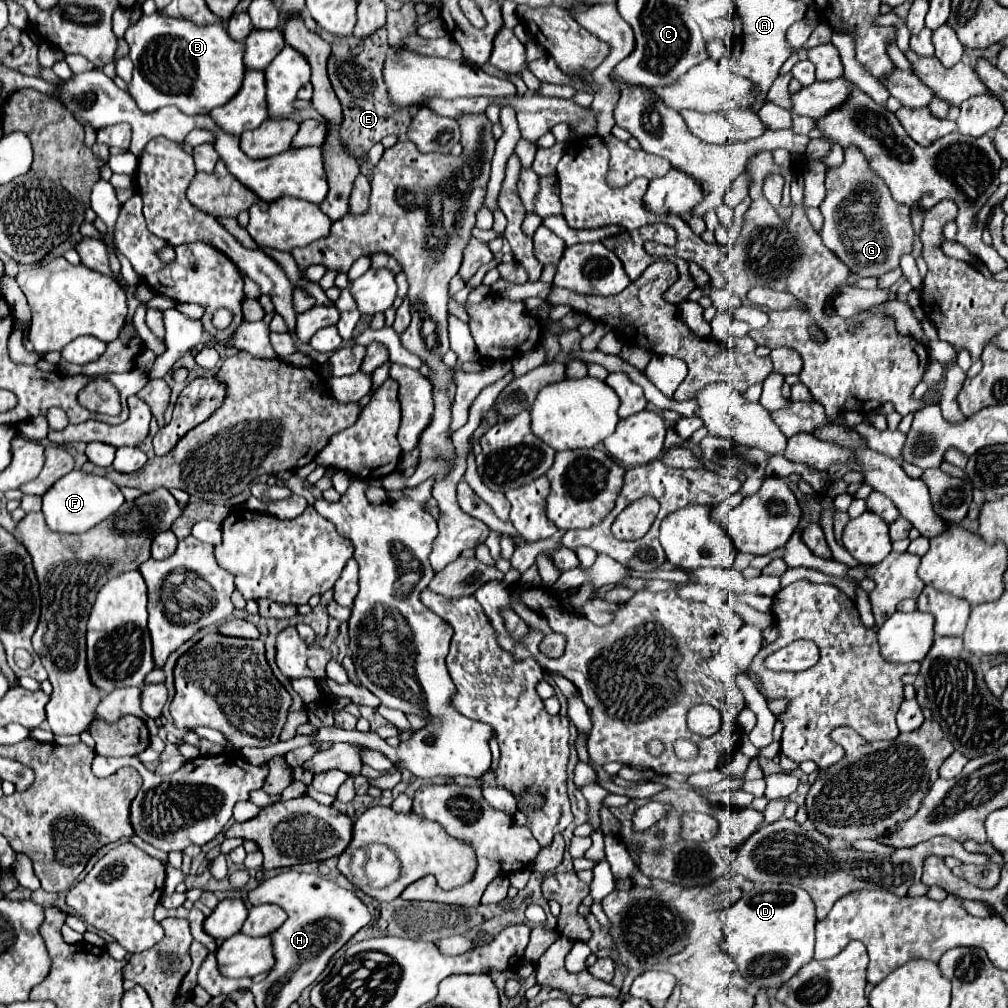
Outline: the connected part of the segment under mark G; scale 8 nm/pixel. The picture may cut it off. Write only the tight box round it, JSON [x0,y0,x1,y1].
[821,146,913,276]

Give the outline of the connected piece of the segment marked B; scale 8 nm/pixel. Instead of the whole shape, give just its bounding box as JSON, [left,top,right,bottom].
[125,12,245,114]

